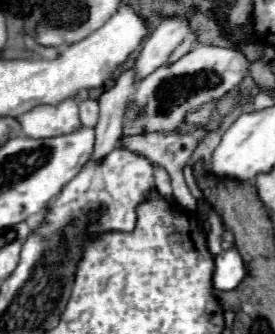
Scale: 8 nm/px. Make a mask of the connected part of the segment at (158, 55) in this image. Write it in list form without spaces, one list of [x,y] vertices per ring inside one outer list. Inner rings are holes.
[[[170,16],[162,20],[162,24],[152,32],[152,36],[144,42],[140,56],[134,62],[136,80],[146,78],[152,74],[158,66],[166,64],[170,54],[182,44],[186,34],[190,32],[188,18],[182,16]]]

